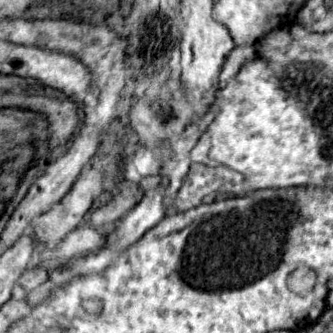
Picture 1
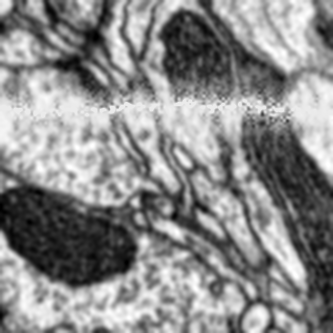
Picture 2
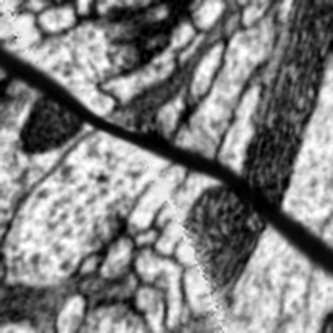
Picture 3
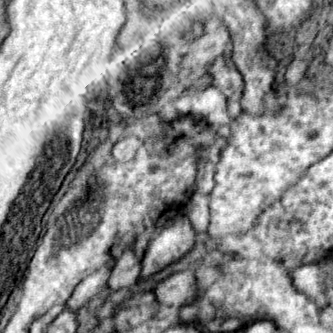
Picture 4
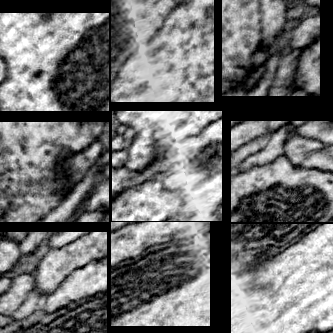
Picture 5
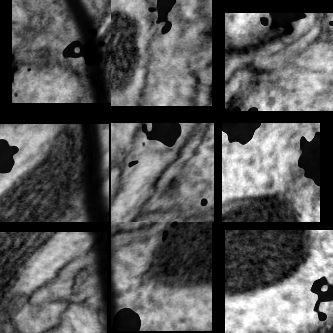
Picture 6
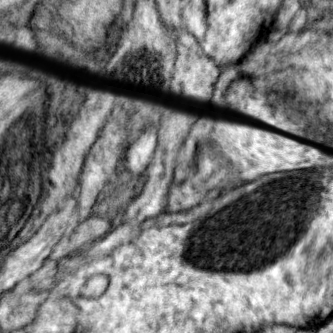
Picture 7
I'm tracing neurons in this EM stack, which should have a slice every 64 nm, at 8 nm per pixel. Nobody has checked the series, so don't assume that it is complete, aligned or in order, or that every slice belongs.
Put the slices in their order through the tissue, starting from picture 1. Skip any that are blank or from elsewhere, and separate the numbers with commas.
1, 7, 6, 2, 5, 3, 4

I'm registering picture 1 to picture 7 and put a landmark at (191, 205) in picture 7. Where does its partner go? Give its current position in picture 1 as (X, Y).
(188, 208)

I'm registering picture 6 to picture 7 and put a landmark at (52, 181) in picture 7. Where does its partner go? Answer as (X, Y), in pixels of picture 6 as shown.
(72, 205)

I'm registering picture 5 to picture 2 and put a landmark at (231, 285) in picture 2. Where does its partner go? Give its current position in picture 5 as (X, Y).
(35, 236)

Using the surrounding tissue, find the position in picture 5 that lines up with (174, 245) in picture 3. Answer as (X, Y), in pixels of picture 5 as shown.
(267, 164)

